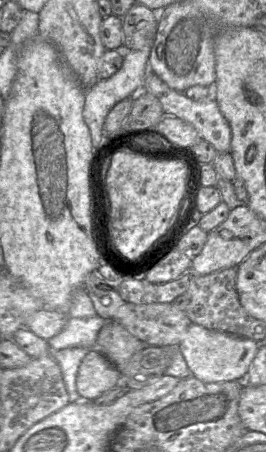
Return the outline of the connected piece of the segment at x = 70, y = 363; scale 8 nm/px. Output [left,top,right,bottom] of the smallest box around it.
[52,347,90,403]

